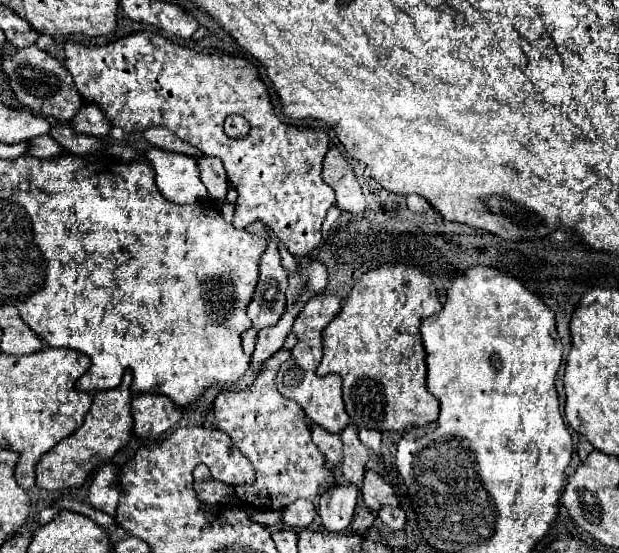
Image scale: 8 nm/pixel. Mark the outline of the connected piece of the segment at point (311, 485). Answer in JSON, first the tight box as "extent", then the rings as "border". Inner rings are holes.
{"extent":[213,348,335,508],"border":[[[281,348],[275,352],[257,374],[255,382],[245,392],[221,392],[213,402],[215,426],[229,434],[233,444],[243,452],[255,468],[257,480],[251,486],[237,486],[235,494],[255,508],[285,508],[299,498],[315,500],[323,486],[333,486],[335,474],[325,468],[325,458],[311,442],[311,430],[305,424],[301,406],[287,400],[275,388],[279,366],[289,360],[291,352]]]}

